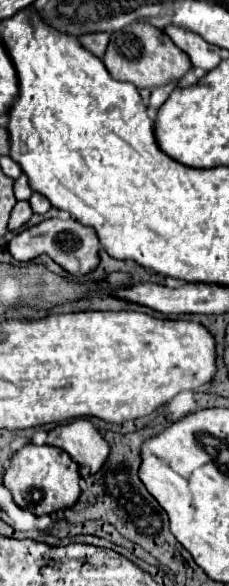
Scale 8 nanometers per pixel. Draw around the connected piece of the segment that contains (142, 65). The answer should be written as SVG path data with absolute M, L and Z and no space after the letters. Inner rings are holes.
M132 23L132 25L126 25L124 29L112 33L110 45L108 45L102 61L114 79L128 81L128 83L136 85L138 89L142 89L142 87L156 89L160 85L176 83L190 69L194 69L190 57L182 49L178 49L172 43L172 39L164 31L160 31L148 23Z

